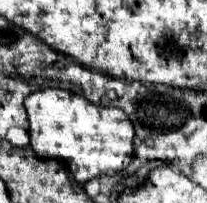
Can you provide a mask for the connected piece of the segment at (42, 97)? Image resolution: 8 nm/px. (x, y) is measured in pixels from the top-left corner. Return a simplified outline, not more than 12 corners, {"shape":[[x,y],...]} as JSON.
{"shape":[[44,88],[30,146],[84,184],[134,160],[120,108]]}

